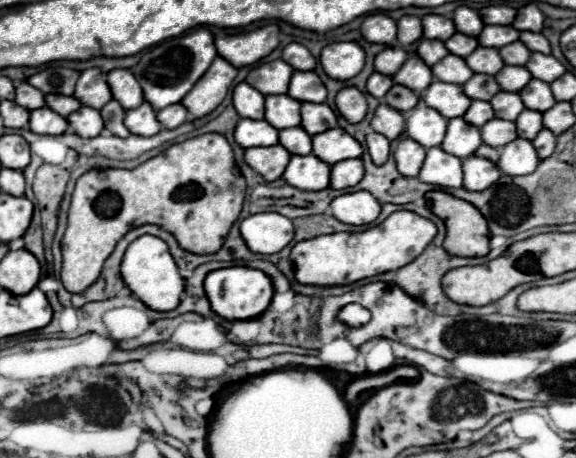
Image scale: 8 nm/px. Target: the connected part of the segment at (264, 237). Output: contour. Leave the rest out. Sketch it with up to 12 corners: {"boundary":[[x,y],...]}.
{"boundary":[[277,212],[251,214],[241,236],[251,252],[275,254],[293,240]]}

